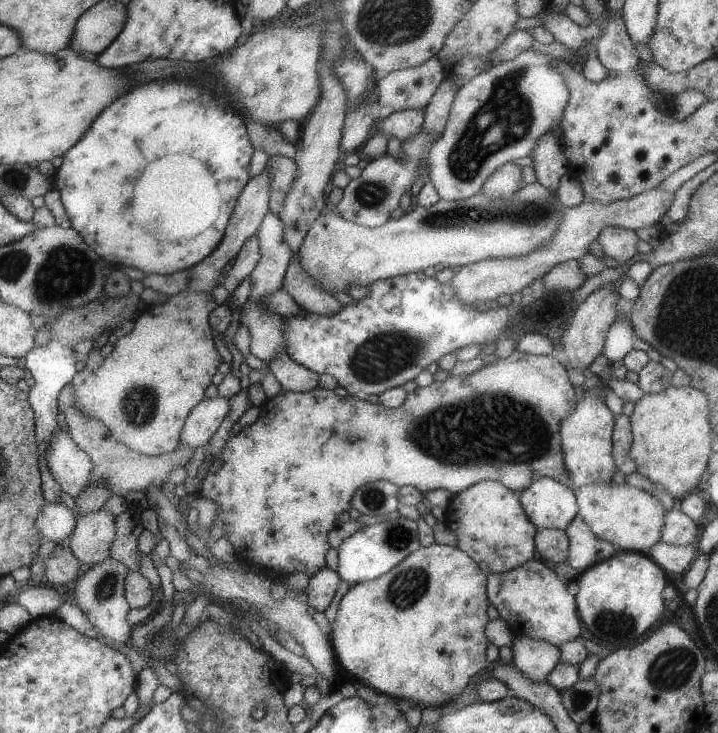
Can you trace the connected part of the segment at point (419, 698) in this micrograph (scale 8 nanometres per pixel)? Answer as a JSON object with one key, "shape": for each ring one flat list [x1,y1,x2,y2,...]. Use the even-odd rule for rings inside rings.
{"shape":[[434,543,427,548,421,547,417,552,410,554,397,567,386,572,386,575,351,586,350,590,340,600,340,608,338,608,333,631,330,635,330,644,333,646,344,676,354,677,355,681,359,681,360,684,376,691,379,696,403,702,405,707,415,705,423,710,430,706,436,706,445,709,447,704,458,698,458,694,466,688,466,684,471,682,470,678,486,666,486,648,489,648,488,628,486,627,486,624,489,624,488,614,486,614,488,598,489,596,486,596,486,574,477,562,468,553,461,552,457,547]]}

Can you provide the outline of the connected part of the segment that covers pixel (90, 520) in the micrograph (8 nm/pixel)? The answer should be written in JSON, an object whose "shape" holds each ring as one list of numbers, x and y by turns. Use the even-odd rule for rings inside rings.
{"shape":[[104,508,78,516,77,526,66,543,82,567,94,566,110,556,114,519]]}

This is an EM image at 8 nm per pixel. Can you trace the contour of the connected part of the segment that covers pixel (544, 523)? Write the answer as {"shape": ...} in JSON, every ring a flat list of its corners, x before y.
{"shape":[[549,477,534,480,522,492,521,502,538,529,565,530,580,514,575,490]]}

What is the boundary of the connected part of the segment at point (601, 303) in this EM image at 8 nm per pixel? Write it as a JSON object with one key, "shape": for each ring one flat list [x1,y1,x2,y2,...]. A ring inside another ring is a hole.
{"shape":[[610,284,598,288,582,304,577,306,577,310,572,316,572,322,562,336,563,346,561,349,564,362,573,374,582,374,583,371,589,369,598,356,603,354,607,331,617,320,616,304,618,299,620,299,619,293,614,291]]}

